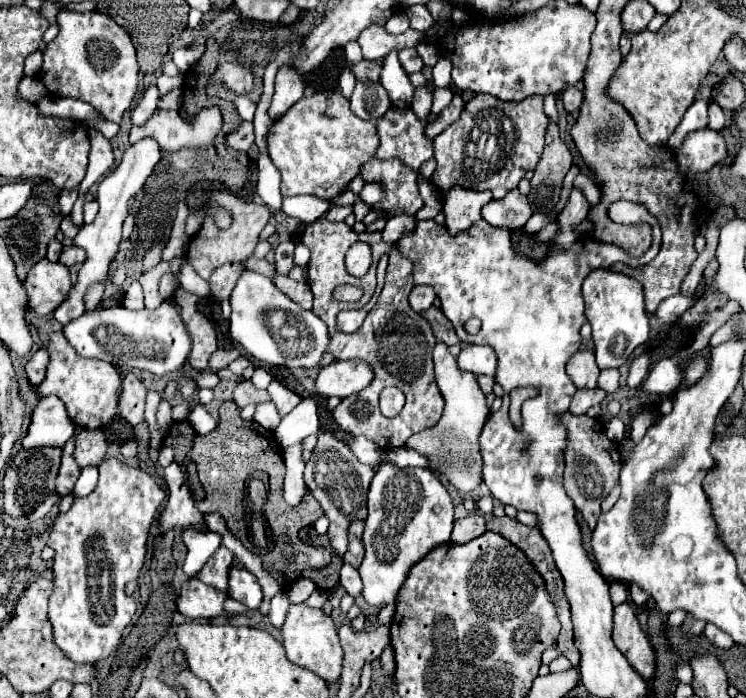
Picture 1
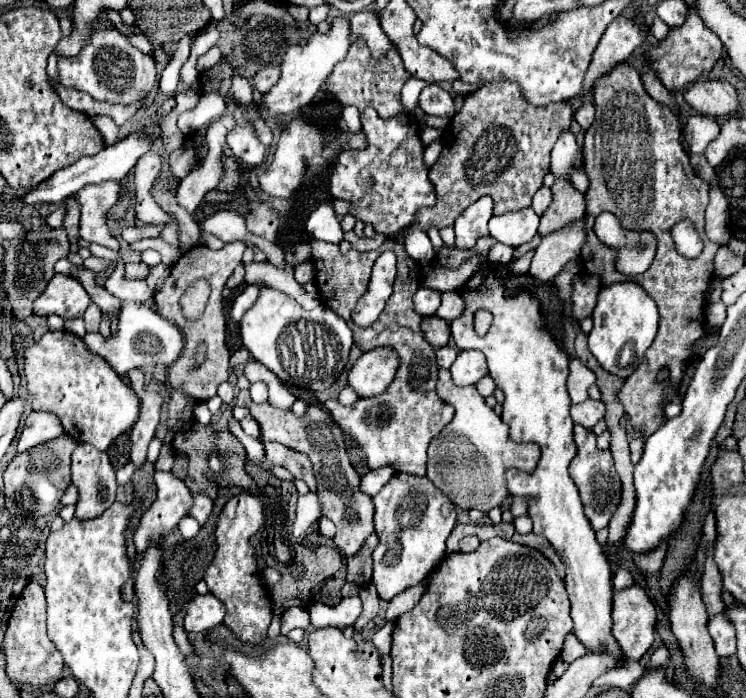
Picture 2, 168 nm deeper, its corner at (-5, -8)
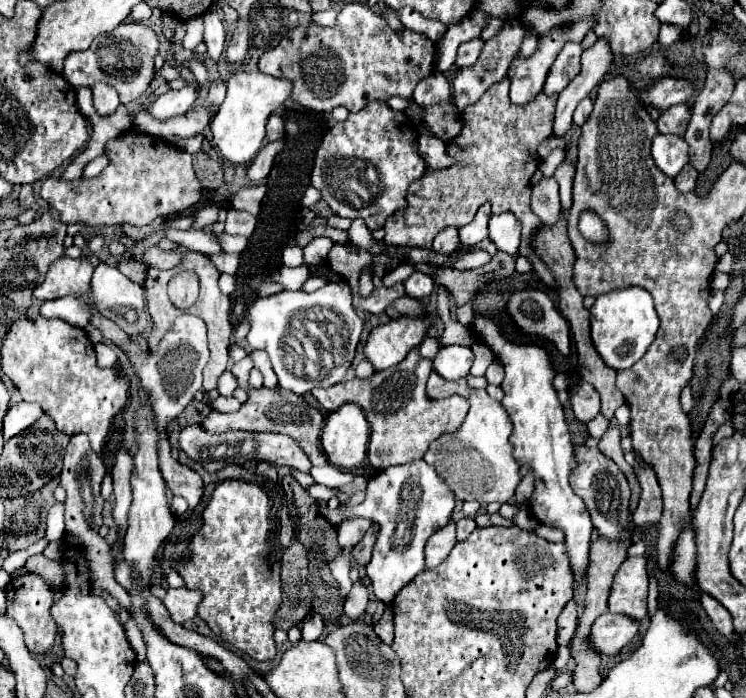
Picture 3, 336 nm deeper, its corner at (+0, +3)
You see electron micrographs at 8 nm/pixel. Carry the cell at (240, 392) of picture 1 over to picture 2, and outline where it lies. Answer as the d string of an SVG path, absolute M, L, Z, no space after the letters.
M240 390L240 394L236 396L236 405L248 408L251 416L260 422L262 434L266 438L272 438L274 442L280 444L288 444L294 450L310 456L318 480L316 494L322 516L330 518L338 528L334 544L340 548L344 556L354 556L364 544L364 540L374 532L374 506L372 498L364 494L360 488L360 474L350 464L344 444L344 434L338 428L338 424L328 416L328 412L322 406L312 406L304 418L298 418L292 410L274 408L269 402L256 404L250 398L248 390Z

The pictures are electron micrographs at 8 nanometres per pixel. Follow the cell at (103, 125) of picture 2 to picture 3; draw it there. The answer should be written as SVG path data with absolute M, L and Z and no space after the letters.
M97 81L89 89L93 93L93 107L97 109L99 115L111 115L117 109L119 95L117 95L117 91L111 85Z

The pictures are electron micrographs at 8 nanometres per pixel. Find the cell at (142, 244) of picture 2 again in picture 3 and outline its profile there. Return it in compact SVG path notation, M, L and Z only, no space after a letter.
M169 229L167 239L183 245L189 251L201 251L201 253L221 253L219 245L203 231L203 229Z

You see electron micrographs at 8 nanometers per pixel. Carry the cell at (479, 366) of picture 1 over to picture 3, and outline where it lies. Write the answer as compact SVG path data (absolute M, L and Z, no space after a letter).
M463 345L441 347L433 359L433 369L447 381L467 377L473 363L473 351Z

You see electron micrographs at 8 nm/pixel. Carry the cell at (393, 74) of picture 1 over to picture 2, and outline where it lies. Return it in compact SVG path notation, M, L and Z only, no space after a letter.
M408 78L408 84L404 84L402 96L400 96L400 104L402 104L404 114L414 114L418 110L418 98L420 98L420 92L424 86L426 86L424 80Z

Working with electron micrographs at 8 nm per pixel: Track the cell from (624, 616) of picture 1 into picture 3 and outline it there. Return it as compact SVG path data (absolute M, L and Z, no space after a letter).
M627 557L615 573L609 595L609 611L641 621L648 615L649 576L645 557Z

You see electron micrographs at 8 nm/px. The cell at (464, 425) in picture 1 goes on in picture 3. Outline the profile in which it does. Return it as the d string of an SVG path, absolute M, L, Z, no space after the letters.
M435 371L427 381L427 395L429 399L461 395L461 397L467 397L467 401L471 403L471 409L459 433L441 437L439 441L431 443L423 459L437 469L437 473L445 479L445 483L461 501L475 499L479 503L491 503L491 501L507 503L515 495L515 489L521 481L521 475L519 475L521 465L513 457L513 445L509 443L511 421L503 405L491 399L485 389L473 389L473 395L471 395L471 387L467 385L465 379L447 381L439 377Z

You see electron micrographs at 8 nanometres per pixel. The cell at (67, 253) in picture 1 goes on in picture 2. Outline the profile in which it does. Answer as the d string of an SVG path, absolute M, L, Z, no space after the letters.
M90 256L88 260L84 260L84 268L92 270L92 272L104 272L108 266L112 266L112 262L108 260L102 260L102 258L96 258L96 256Z

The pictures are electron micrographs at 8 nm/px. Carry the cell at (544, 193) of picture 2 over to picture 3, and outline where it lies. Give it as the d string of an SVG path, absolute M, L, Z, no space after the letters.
M545 177L539 185L533 187L531 207L533 213L541 217L545 225L555 225L559 221L561 205L559 205L559 183L555 181L555 177Z

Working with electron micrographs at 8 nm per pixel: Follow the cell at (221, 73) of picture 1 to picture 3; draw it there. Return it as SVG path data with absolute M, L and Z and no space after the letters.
M347 3L333 27L297 25L275 49L259 57L257 67L261 73L289 79L293 83L291 99L307 111L329 113L339 105L359 111L375 99L385 101L393 95L411 99L415 85L435 71L435 43L407 27L395 33L367 5Z

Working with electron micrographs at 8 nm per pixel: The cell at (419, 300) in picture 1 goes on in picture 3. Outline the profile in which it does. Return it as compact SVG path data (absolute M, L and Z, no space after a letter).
M417 271L403 281L403 287L405 287L405 293L413 299L427 299L433 291L433 281L429 275Z

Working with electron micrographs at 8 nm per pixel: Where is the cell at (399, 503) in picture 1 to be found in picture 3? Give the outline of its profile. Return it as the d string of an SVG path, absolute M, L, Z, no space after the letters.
M409 461L403 465L387 467L367 485L367 495L363 503L355 509L341 509L341 507L325 507L321 515L337 527L339 523L351 517L367 517L375 521L381 529L377 535L377 543L373 549L373 557L367 565L367 575L373 585L373 593L385 605L391 605L395 595L409 583L417 573L425 569L425 555L423 547L425 541L447 521L451 519L451 511L455 507L455 495L447 487L447 483L437 475L437 471L425 463Z

